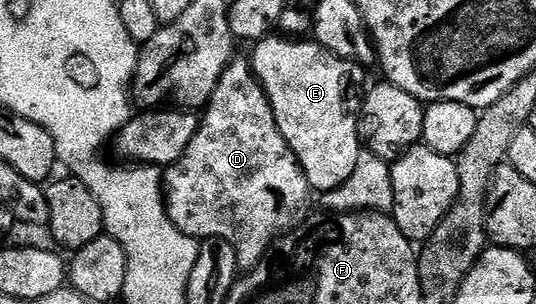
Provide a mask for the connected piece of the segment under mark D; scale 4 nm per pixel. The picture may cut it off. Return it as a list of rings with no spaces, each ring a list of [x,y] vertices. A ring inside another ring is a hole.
[[[249,58],[230,60],[204,108],[204,114],[192,145],[184,151],[184,157],[165,168],[166,212],[172,225],[193,239],[223,239],[231,243],[236,249],[239,268],[243,272],[253,271],[275,241],[303,226],[301,223],[306,219],[306,206],[310,203],[312,189],[298,164],[296,153],[292,153],[276,125],[272,105],[250,68]]]

